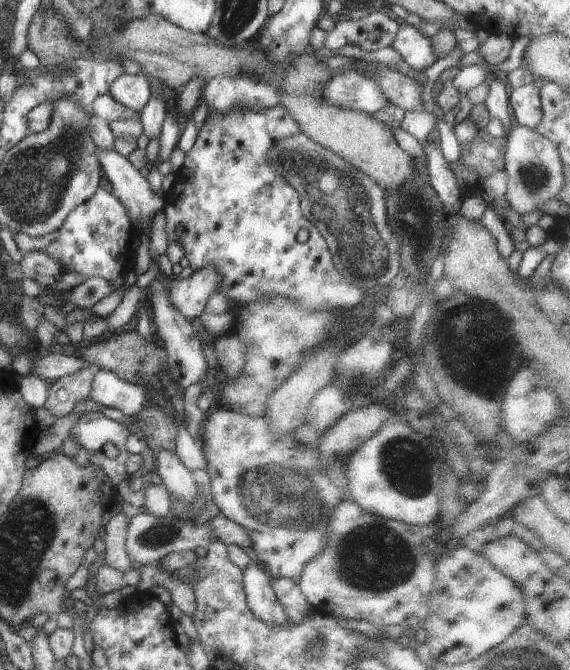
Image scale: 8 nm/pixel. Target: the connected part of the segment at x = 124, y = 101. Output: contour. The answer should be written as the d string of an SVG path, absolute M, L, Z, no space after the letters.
M122 75L109 86L109 92L122 105L141 111L152 96L149 78L141 75Z

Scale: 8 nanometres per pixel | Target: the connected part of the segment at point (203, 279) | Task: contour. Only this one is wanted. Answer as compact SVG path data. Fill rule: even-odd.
M210 266L195 270L187 279L168 277L173 305L190 320L205 310L210 295L219 290L219 274Z

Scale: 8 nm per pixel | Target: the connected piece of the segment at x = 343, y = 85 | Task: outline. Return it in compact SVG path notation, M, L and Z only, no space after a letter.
M337 71L325 82L321 94L332 105L368 114L392 103L375 80L354 71Z

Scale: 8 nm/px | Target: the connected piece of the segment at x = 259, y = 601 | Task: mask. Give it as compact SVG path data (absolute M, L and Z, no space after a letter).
M256 560L243 570L247 603L255 617L269 625L281 625L288 620L284 606L271 585L271 576Z

